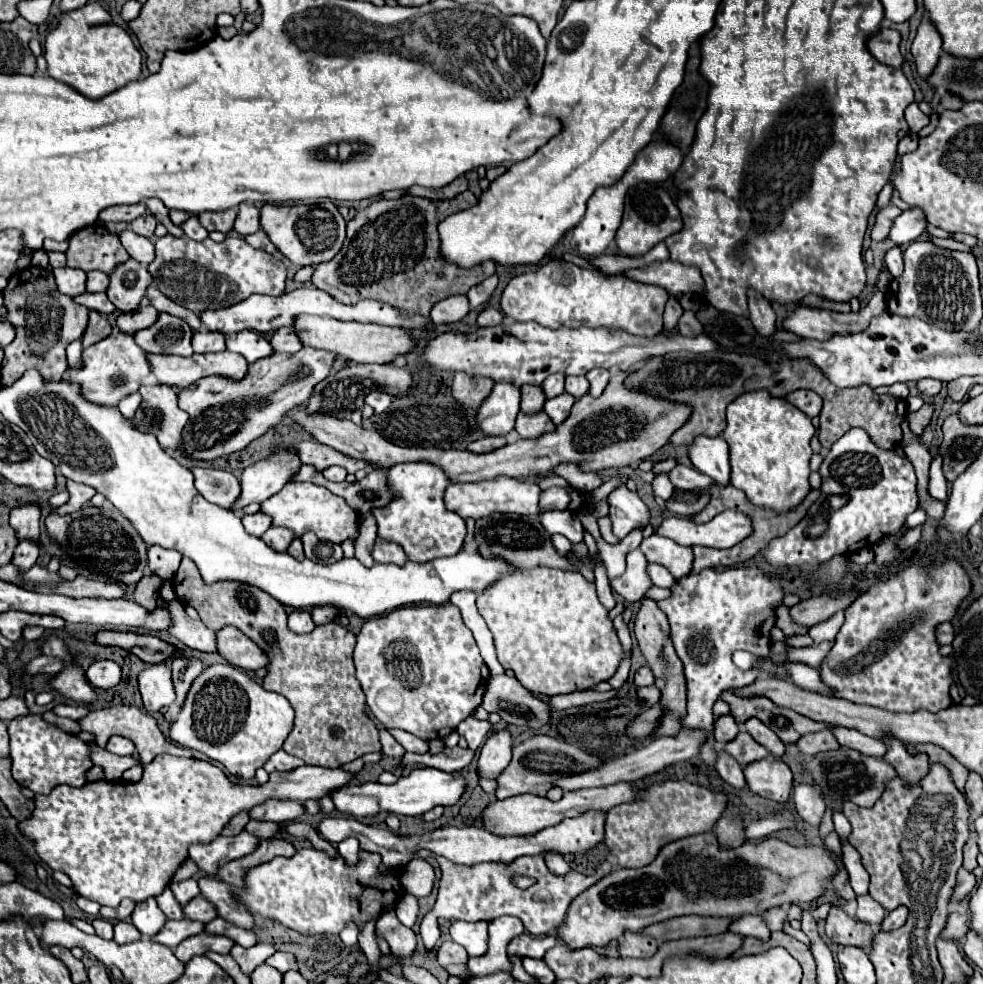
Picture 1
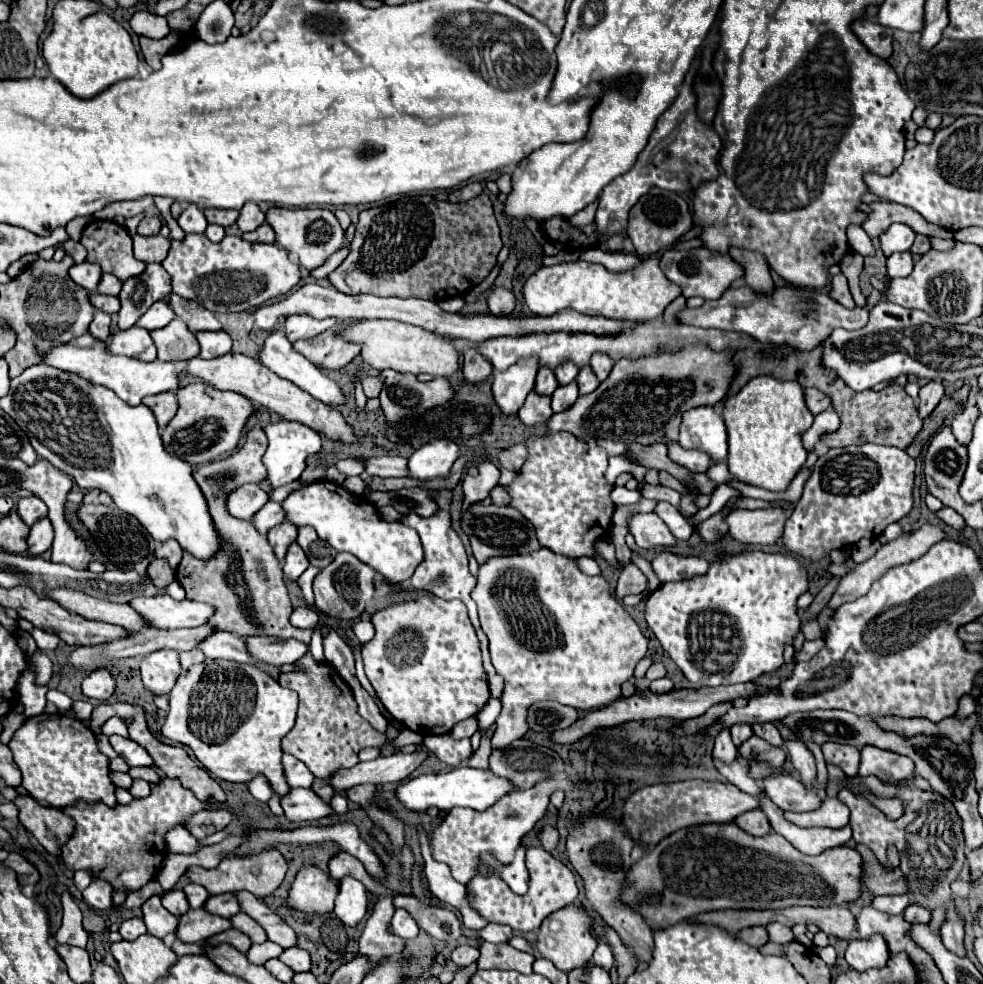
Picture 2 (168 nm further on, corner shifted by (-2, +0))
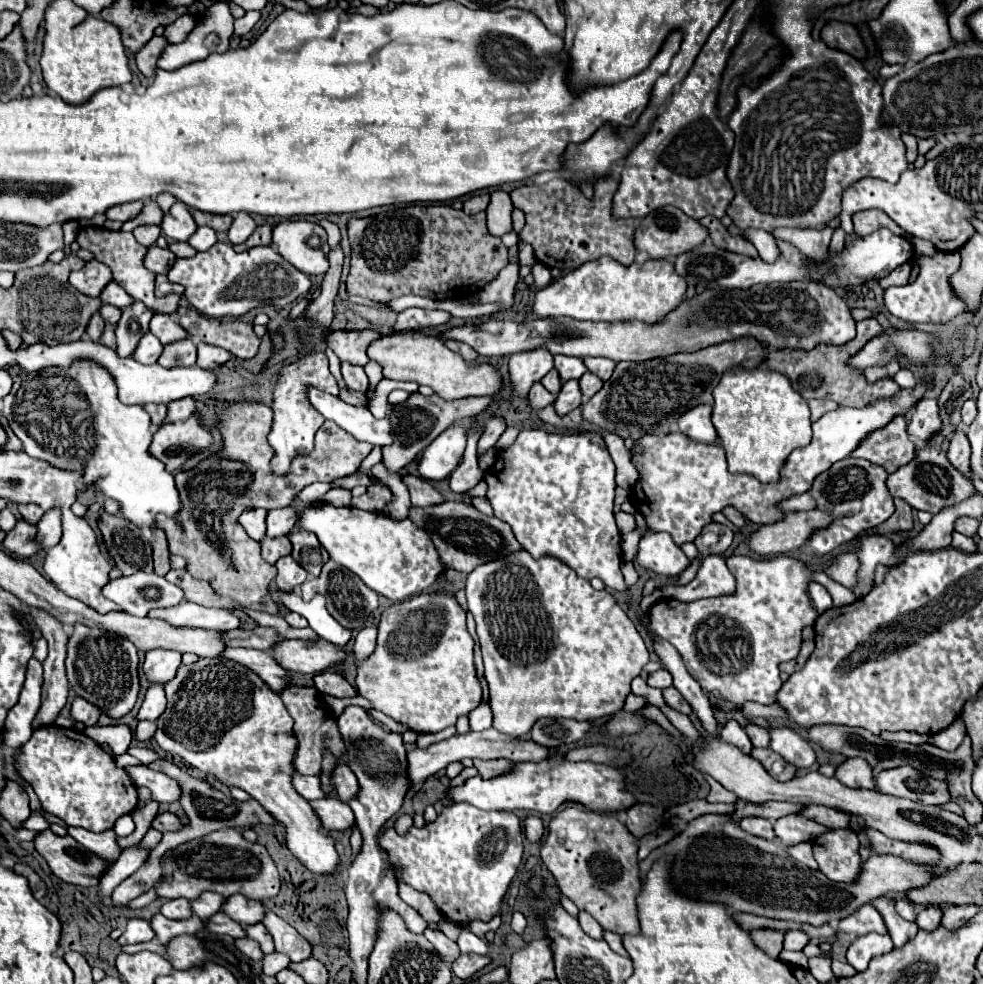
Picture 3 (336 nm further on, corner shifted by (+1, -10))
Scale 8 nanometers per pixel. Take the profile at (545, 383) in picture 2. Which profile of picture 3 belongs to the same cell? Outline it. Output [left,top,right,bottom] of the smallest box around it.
[540,369,560,395]

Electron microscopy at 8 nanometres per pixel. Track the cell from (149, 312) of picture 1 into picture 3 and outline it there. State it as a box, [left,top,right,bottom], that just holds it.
[150,313,188,345]

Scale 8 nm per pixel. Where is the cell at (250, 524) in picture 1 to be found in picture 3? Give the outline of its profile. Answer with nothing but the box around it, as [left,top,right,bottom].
[266,507,298,537]

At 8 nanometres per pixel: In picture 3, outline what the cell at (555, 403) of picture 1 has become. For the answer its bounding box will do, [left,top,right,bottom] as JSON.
[554,381,580,417]

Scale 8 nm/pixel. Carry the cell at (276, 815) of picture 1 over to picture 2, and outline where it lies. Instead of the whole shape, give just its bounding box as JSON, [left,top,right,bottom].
[281,789,335,821]

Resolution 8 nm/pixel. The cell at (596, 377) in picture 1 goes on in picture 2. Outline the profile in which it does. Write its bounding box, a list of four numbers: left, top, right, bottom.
[589,353,613,381]

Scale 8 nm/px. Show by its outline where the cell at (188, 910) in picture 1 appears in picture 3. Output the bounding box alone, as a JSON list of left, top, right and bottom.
[222,895,264,925]

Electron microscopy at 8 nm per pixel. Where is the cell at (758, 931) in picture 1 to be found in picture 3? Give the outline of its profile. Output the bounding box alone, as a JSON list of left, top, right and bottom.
[784,931,808,951]

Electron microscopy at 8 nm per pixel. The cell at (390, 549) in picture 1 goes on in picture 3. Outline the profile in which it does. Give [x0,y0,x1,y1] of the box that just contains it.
[298,503,442,601]

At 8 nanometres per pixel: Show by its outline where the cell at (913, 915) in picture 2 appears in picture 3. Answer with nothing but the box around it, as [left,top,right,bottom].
[916,907,942,931]

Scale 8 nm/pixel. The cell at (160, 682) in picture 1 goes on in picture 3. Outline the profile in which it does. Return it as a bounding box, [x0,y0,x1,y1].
[144,649,180,683]

